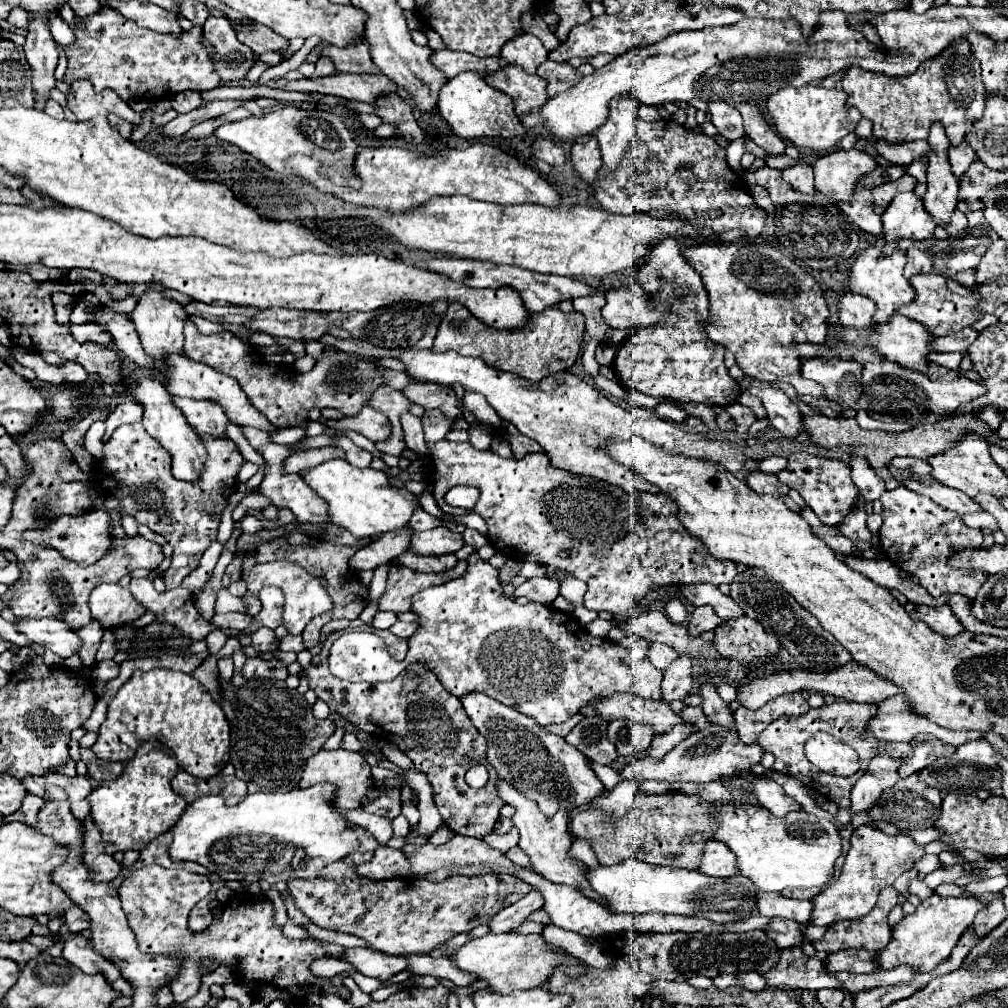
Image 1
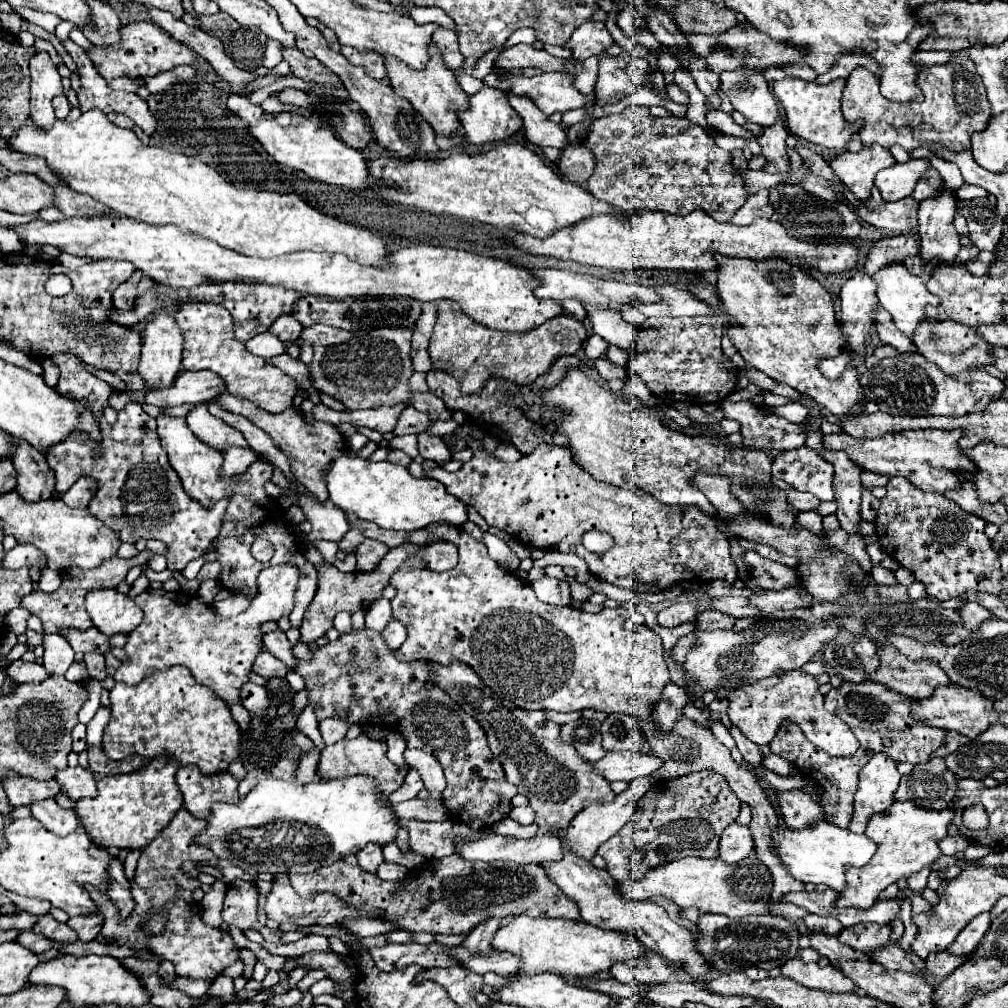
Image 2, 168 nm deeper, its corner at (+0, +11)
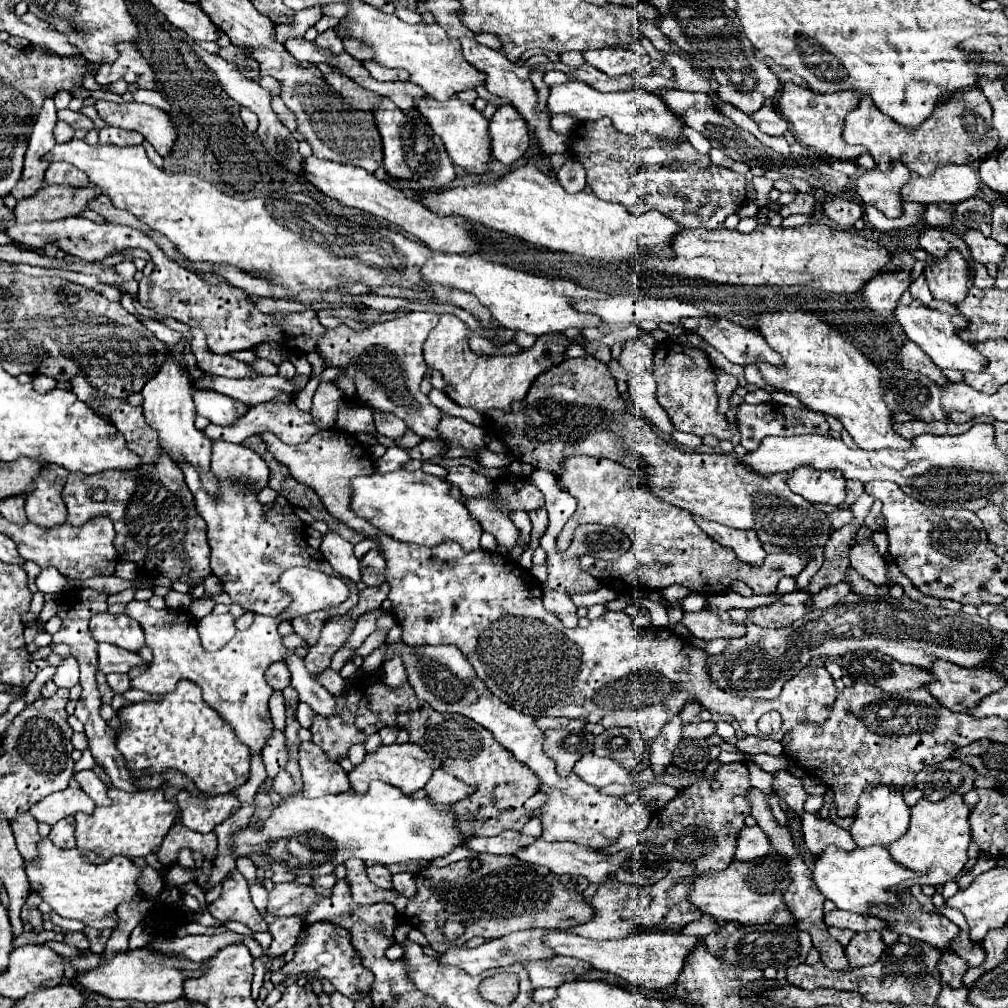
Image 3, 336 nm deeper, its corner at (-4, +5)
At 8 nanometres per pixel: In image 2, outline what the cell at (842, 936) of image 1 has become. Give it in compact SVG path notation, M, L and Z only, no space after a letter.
M855 925L853 933L841 933L839 941L853 947L855 951L877 951L877 947L885 947L889 943L889 925Z

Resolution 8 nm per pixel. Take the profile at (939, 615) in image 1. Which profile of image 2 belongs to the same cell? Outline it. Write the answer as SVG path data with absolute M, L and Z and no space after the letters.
M965 603L963 607L959 607L959 611L963 615L963 625L967 629L971 629L971 631L975 631L981 621L993 617L993 613L989 609L985 609L985 607L977 605L977 603Z

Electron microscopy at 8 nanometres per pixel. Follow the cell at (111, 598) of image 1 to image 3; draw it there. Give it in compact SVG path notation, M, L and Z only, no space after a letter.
M109 611L93 615L91 633L95 641L111 643L127 651L139 651L145 645L141 625L127 615L113 615Z

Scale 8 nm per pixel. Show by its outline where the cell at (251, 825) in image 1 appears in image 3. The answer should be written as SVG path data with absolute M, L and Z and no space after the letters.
M373 781L369 785L367 793L335 793L335 795L323 795L317 799L307 799L301 793L283 799L267 819L259 819L255 825L243 827L233 833L233 859L247 857L255 863L257 869L263 871L291 871L293 875L309 875L309 877L321 877L329 875L337 869L337 865L343 865L347 859L357 857L361 861L373 861L373 863L405 863L413 859L427 859L433 861L437 857L445 857L451 853L461 841L465 841L465 835L453 825L455 817L451 809L439 811L435 805L431 805L425 799L411 799L397 791L397 787L387 785L383 781Z

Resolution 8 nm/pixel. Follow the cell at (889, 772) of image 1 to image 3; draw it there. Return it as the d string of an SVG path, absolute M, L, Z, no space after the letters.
M873 785L859 797L857 815L855 815L855 821L849 829L849 833L859 847L869 847L869 845L887 847L891 841L895 841L897 837L901 837L907 831L909 817L911 817L911 809L903 801L903 793L899 789L889 787L889 785Z

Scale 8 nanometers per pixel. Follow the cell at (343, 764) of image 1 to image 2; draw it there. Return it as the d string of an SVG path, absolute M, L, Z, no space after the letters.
M359 735L357 739L343 739L335 745L327 745L321 751L319 759L319 777L321 779L339 779L339 777L353 777L353 775L371 775L377 779L379 789L385 795L391 795L403 785L403 779L409 769L401 769L387 759L387 743L369 739L367 735Z

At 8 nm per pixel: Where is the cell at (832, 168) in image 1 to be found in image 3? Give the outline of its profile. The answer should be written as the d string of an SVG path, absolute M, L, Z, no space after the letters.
M895 163L893 169L887 171L875 167L855 179L855 191L867 205L877 207L889 219L895 219L903 213L903 201L899 197L899 189L909 179L911 179L909 169L901 163Z

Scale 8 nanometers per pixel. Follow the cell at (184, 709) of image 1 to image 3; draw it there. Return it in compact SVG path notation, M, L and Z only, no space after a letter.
M183 679L175 691L165 693L159 701L127 703L117 711L117 749L133 777L177 769L187 775L199 791L209 795L233 791L249 779L249 749L237 739L233 727L201 697L201 689L193 681Z

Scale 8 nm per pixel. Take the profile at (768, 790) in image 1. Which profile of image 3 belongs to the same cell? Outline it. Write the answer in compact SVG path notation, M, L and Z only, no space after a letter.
M801 813L801 827L803 827L803 839L807 849L817 855L825 845L837 845L843 849L855 849L855 841L849 837L849 833L839 827L837 823L823 819L819 813Z

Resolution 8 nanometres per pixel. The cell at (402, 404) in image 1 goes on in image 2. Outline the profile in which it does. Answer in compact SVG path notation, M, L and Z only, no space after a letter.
M415 393L411 405L419 411L429 411L429 415L433 415L433 421L449 421L451 419L451 411L433 393Z

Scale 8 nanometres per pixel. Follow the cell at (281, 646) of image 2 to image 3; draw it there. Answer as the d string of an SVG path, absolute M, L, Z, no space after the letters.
M289 651L283 661L291 671L291 685L299 693L299 699L309 703L311 709L321 715L333 713L333 695L311 677L307 667L303 665L303 659Z

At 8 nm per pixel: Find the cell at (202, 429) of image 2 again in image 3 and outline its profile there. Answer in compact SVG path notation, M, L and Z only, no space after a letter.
M223 439L213 441L211 471L217 477L241 477L259 491L267 487L269 479L265 461L253 449L241 443L227 443Z

